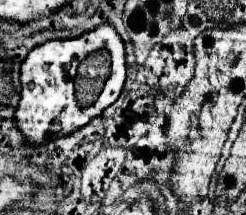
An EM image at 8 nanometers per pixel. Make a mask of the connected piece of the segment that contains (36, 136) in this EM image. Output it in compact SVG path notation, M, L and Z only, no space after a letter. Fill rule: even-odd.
M102 21L96 29L86 31L80 37L44 41L44 43L36 45L24 59L20 81L22 81L22 93L20 93L20 103L18 103L18 111L16 111L16 123L18 123L18 129L24 133L26 141L44 143L44 141L48 141L46 137L50 137L50 135L68 135L74 129L90 123L92 117L100 115L108 105L112 105L120 97L124 81L126 81L124 39L120 37L120 33L116 31L114 25L110 25L108 21ZM102 47L106 47L112 55L112 73L110 73L102 93L98 95L98 99L92 105L82 107L76 99L76 87L74 87L76 69L88 53L102 49Z

